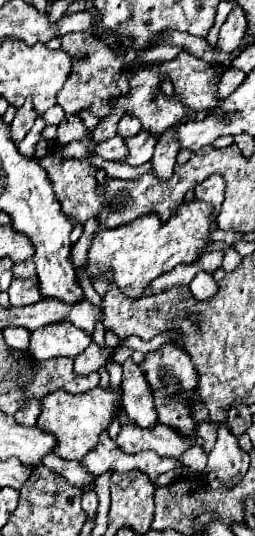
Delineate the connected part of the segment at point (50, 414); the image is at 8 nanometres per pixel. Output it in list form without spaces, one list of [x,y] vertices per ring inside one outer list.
[[[96,387],[94,391],[86,393],[66,393],[66,391],[54,391],[42,397],[42,409],[40,417],[36,421],[36,427],[40,427],[46,433],[52,433],[56,437],[54,453],[62,459],[74,459],[80,461],[86,451],[92,451],[98,443],[98,435],[102,429],[108,429],[110,421],[116,415],[116,399],[120,399],[122,393],[114,389],[102,389]]]

